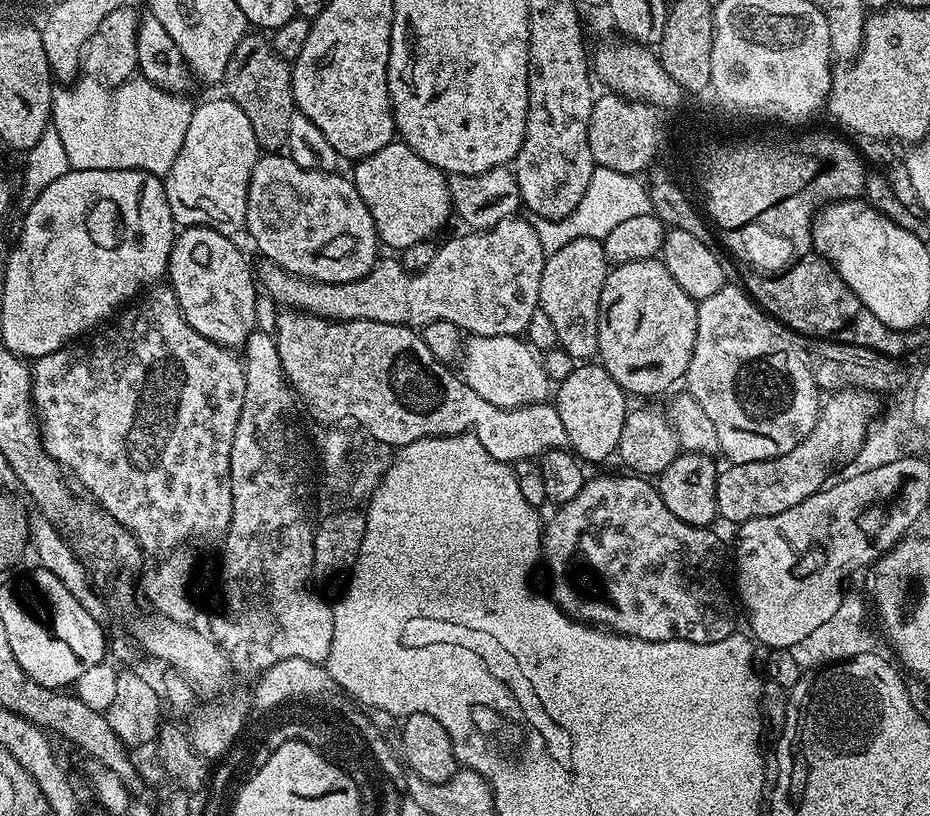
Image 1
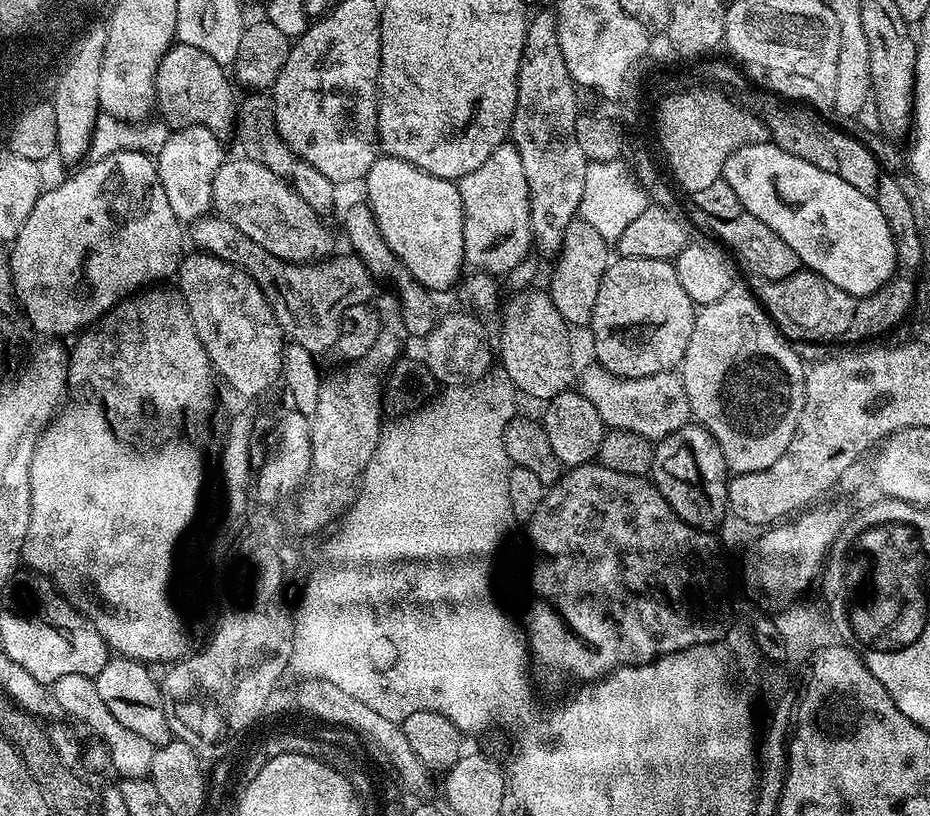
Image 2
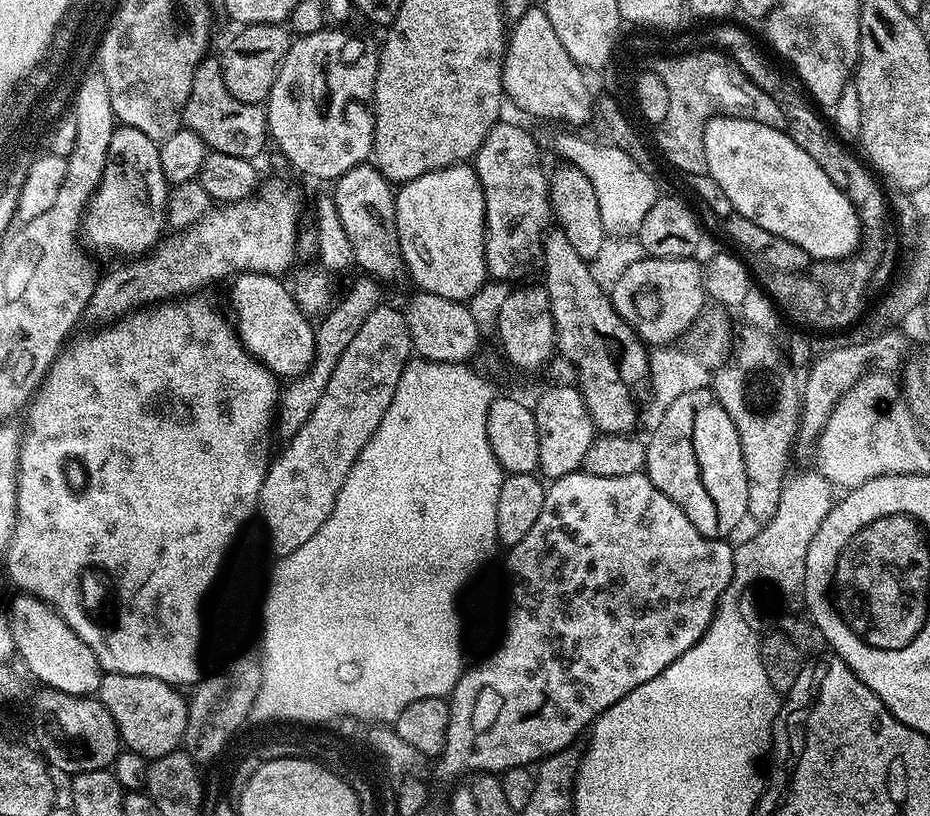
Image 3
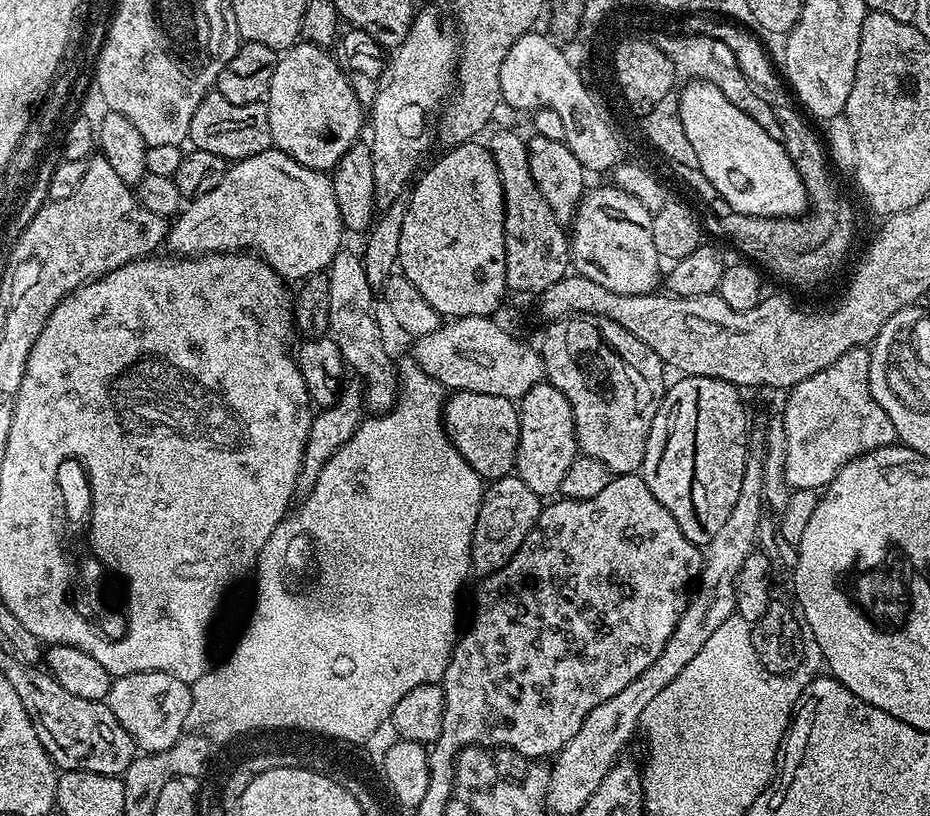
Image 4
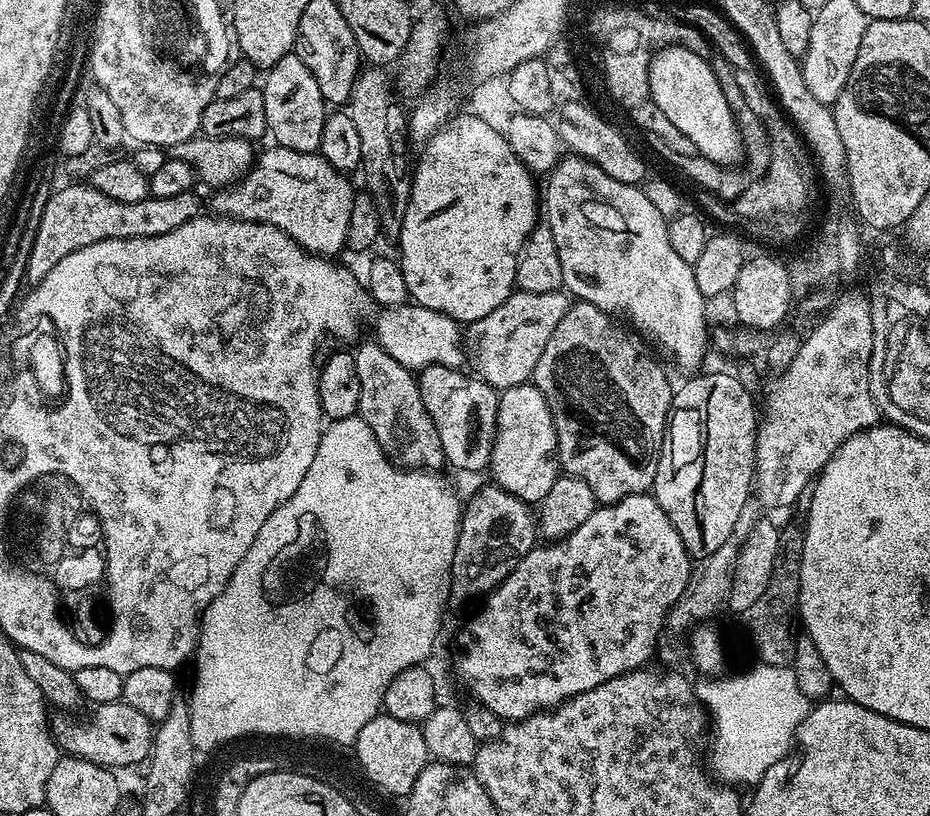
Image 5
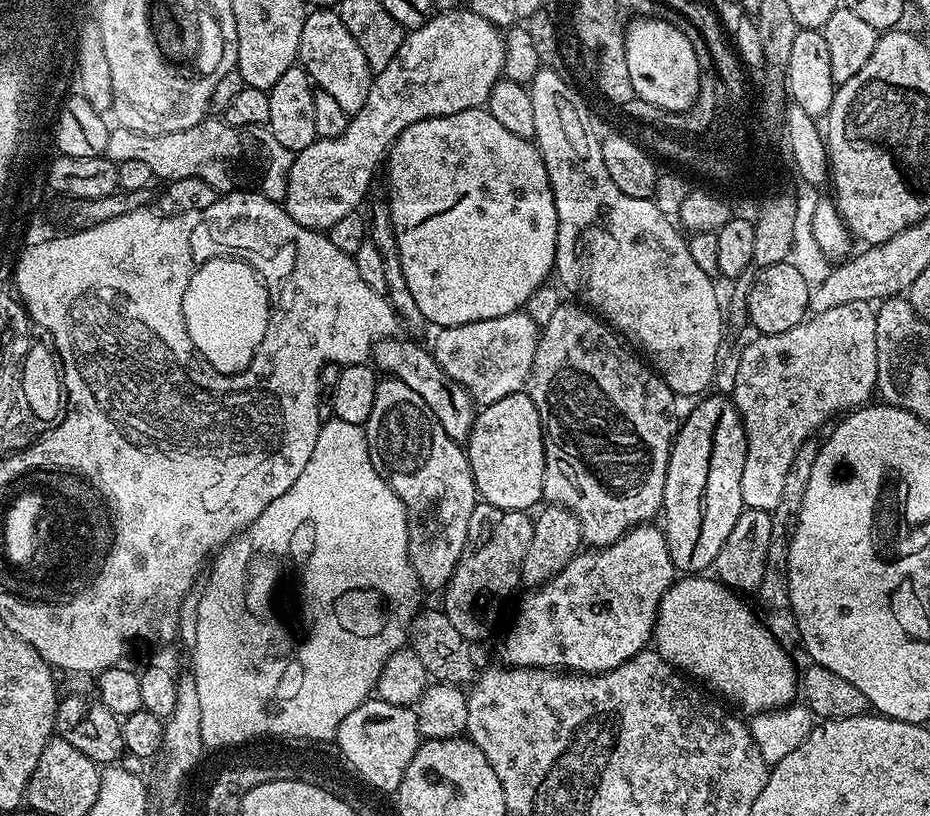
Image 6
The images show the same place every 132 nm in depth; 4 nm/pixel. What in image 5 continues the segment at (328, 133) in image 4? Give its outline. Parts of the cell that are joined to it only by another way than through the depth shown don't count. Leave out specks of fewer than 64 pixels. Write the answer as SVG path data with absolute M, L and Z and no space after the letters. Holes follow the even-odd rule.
M294 54L284 56L273 68L267 69L262 80L262 91L266 102L268 132L282 148L299 152L316 152L322 142L322 130L326 119L326 101L314 74Z

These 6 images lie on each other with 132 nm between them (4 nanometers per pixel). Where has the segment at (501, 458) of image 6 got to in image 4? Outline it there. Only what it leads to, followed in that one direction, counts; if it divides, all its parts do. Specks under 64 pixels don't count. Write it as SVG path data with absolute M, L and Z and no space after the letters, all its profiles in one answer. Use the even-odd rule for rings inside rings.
M541 382L534 385L525 396L518 401L518 411L520 414L520 429L518 430L518 446L516 447L516 466L514 469L515 475L522 478L522 482L526 482L526 486L530 486L530 490L534 490L534 494L538 494L542 498L552 498L559 493L562 486L562 478L566 478L566 470L570 470L570 466L576 460L578 449L576 447L576 427L574 426L574 414L570 402L566 398L566 394L562 394L562 390L558 390L552 384Z

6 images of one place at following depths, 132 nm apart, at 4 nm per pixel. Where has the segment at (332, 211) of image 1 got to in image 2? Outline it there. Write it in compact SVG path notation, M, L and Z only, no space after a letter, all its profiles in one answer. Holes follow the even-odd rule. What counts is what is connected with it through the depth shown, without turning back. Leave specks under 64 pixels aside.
M245 156L225 159L218 168L214 183L211 187L213 209L242 230L248 238L251 238L268 250L275 257L296 263L318 262L333 253L334 236L331 230L321 222L321 215L306 202L295 187L285 178L274 173L268 166L260 162L254 162Z

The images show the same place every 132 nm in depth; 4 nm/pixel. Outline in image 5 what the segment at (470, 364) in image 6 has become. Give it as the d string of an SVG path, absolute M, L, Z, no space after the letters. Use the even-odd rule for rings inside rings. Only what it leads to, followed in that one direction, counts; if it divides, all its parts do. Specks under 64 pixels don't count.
M516 290L498 310L490 310L486 318L474 321L466 336L480 351L480 379L497 390L529 383L538 366L538 358L542 358L542 350L546 350L546 342L550 342L550 334L554 334L554 326L558 326L569 307L570 296L564 290L546 294Z

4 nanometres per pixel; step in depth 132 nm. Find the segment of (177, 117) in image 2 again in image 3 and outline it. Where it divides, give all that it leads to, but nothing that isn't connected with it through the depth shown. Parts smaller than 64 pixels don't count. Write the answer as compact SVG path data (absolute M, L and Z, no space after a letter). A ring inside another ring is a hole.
M205 58L194 70L194 82L190 86L190 98L186 98L183 127L204 140L213 152L233 155L236 158L255 161L256 155L270 140L268 113L261 105L238 102L230 90L226 90L226 78L222 78L219 59Z

